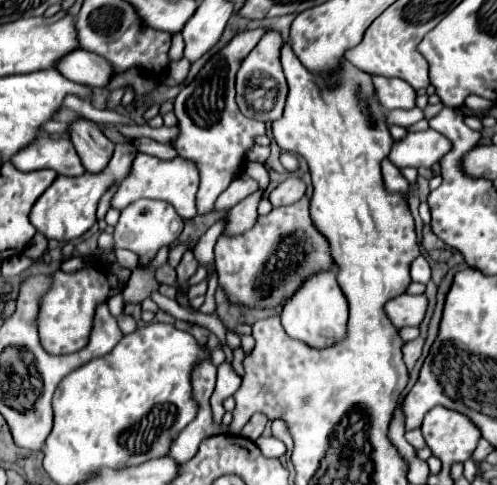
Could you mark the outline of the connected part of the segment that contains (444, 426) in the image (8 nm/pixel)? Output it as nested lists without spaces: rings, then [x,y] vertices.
[[[434,407],[422,421],[422,435],[426,445],[430,447],[432,455],[442,461],[442,465],[452,465],[452,463],[464,463],[466,459],[472,457],[476,443],[480,439],[480,429],[462,413],[444,409],[444,407]]]

